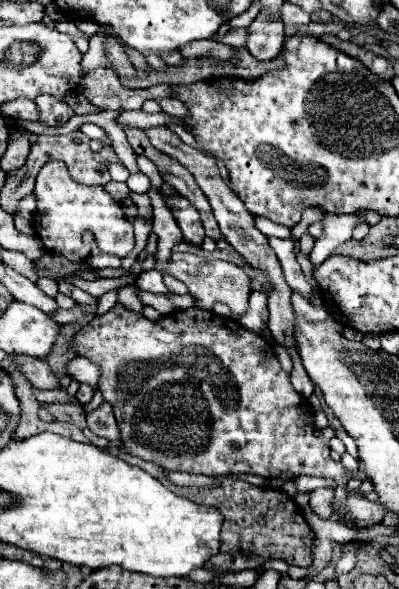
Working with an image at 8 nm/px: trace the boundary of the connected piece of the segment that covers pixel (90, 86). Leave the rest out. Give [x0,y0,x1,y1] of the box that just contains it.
[80,69,146,109]

